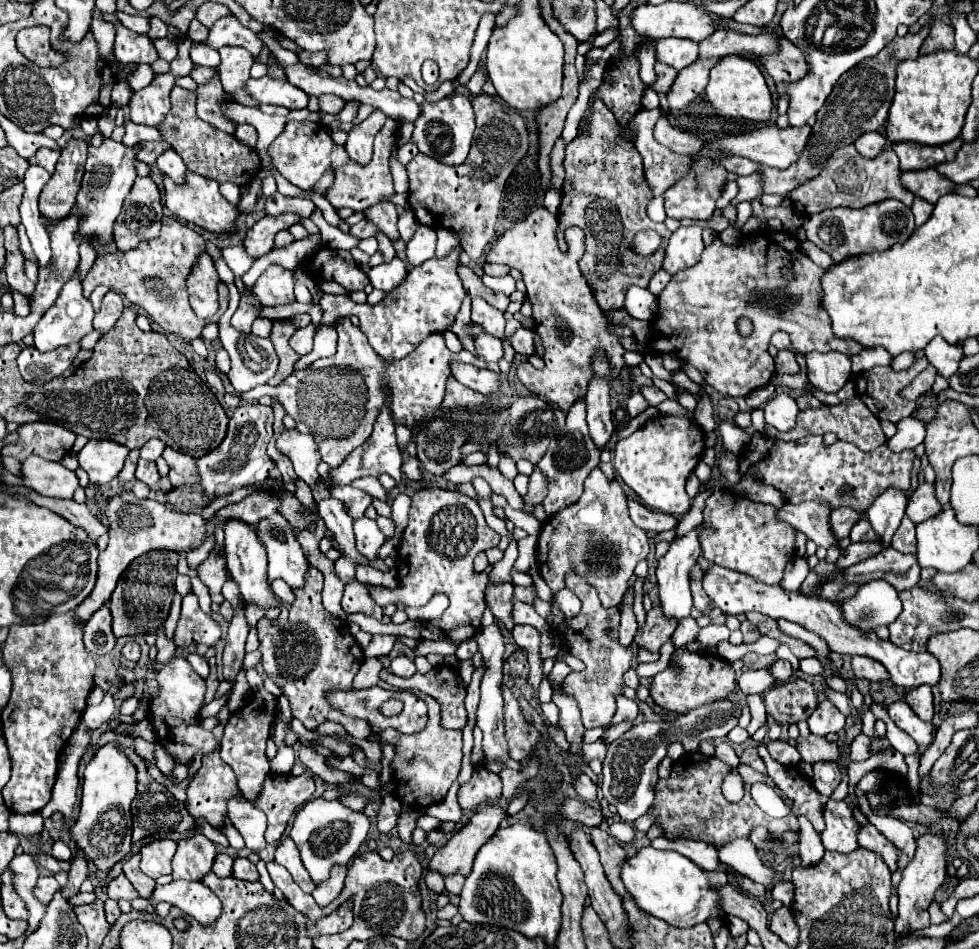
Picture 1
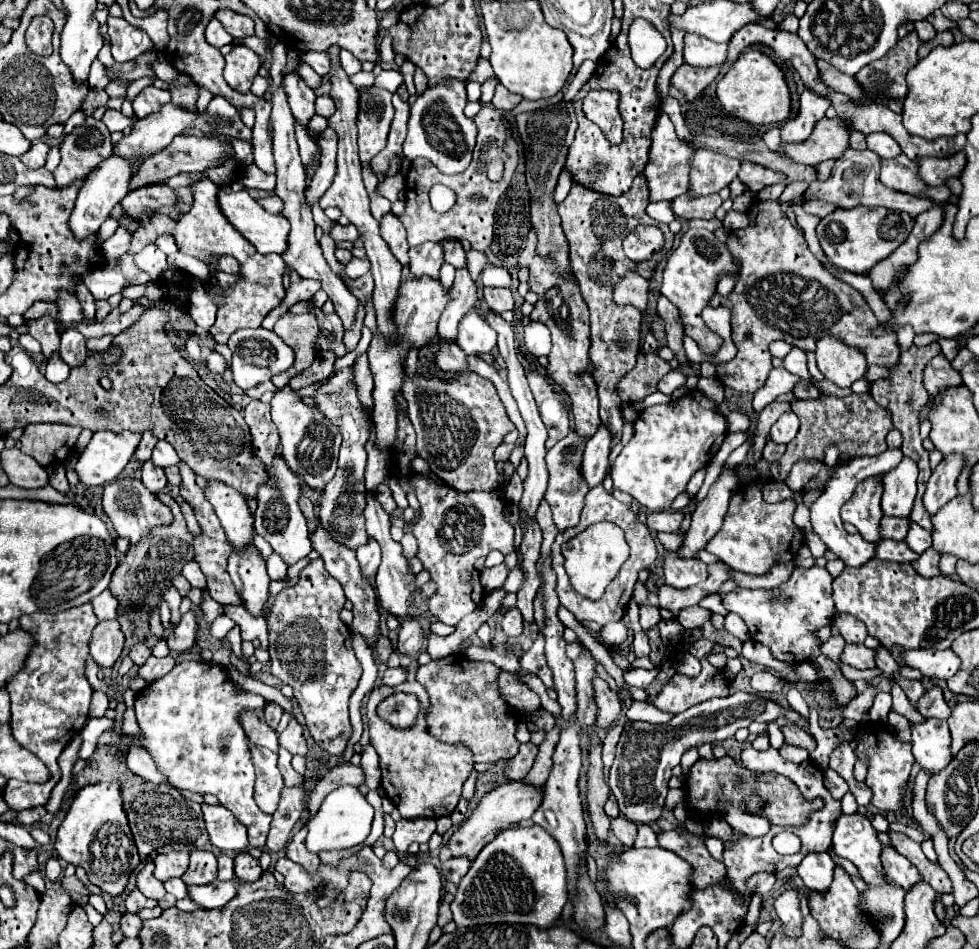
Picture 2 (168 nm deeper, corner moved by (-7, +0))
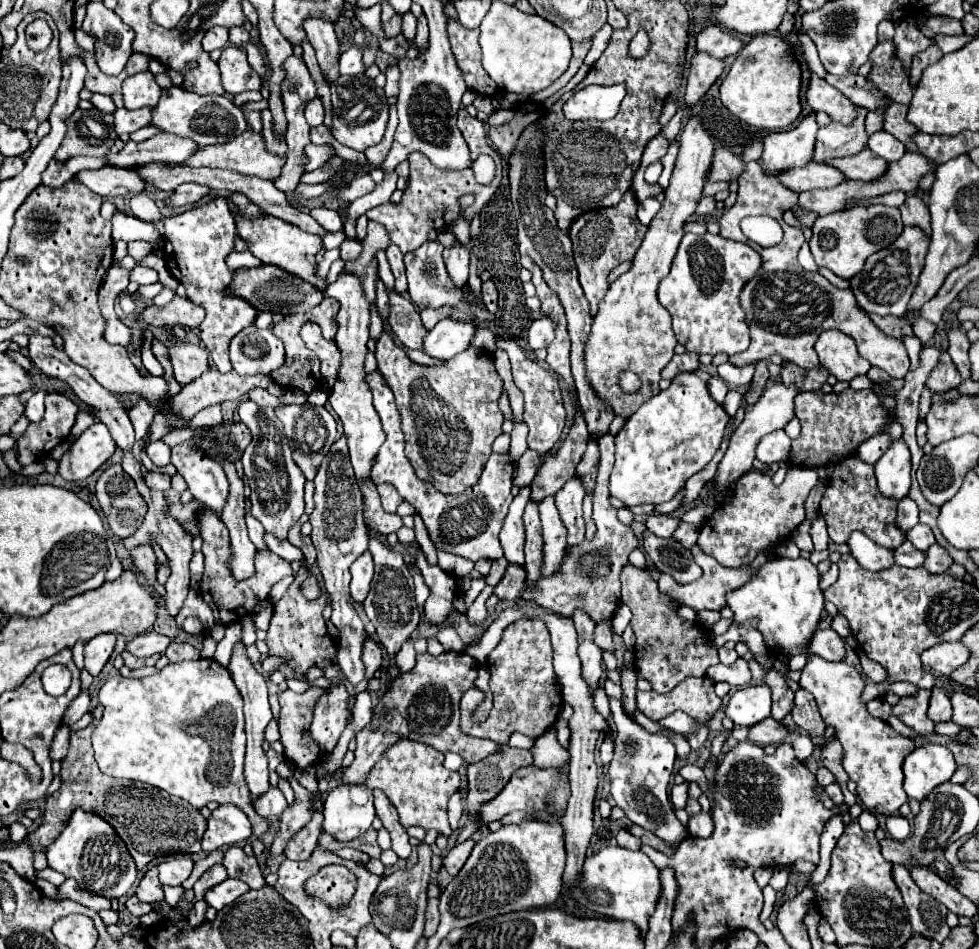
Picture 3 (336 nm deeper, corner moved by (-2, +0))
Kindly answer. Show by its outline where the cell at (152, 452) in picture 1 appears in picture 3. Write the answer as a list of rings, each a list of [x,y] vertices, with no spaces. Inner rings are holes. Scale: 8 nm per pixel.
[[[156,441],[156,443],[150,443],[146,447],[146,455],[150,457],[150,461],[154,465],[168,465],[170,463],[170,447],[164,443],[164,441]]]

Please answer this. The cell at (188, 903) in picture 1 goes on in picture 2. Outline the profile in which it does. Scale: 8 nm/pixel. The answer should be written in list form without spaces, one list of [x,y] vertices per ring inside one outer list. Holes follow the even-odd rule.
[[[215,879],[209,885],[199,885],[199,887],[189,887],[189,895],[193,901],[207,909],[219,909],[227,905],[235,895],[237,895],[237,881],[219,881]]]

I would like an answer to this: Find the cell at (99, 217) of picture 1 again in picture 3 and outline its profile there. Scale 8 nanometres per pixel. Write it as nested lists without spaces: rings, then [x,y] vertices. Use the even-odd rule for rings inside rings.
[[[180,87],[162,89],[160,101],[152,111],[152,125],[164,133],[172,133],[178,137],[186,137],[196,141],[200,147],[212,143],[228,143],[246,131],[246,119],[240,107],[228,101],[222,95],[198,95],[190,91],[182,91]]]

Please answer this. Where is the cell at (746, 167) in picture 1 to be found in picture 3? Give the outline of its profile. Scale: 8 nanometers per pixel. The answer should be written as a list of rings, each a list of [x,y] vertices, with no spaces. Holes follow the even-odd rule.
[[[690,119],[680,133],[680,151],[676,157],[676,165],[672,171],[670,185],[664,193],[664,203],[658,215],[652,219],[644,243],[636,251],[632,259],[632,267],[628,273],[620,275],[608,289],[606,297],[600,301],[598,315],[594,317],[592,333],[586,347],[586,367],[588,379],[594,391],[610,403],[616,415],[628,419],[632,413],[640,409],[650,397],[660,393],[658,381],[664,365],[674,357],[676,335],[672,331],[672,319],[668,311],[660,305],[656,297],[656,287],[662,277],[668,275],[670,263],[676,255],[678,243],[684,235],[684,223],[694,215],[704,185],[708,183],[708,173],[712,169],[714,145],[710,135],[704,131],[698,119]],[[632,371],[640,377],[640,389],[634,393],[626,393],[620,387],[620,373]]]

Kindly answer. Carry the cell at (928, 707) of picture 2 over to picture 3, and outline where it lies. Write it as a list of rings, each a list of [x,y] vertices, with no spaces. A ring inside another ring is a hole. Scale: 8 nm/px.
[[[934,687],[932,689],[932,697],[930,697],[930,707],[928,707],[928,717],[932,721],[950,721],[952,717],[952,705],[950,705],[950,699],[948,695]]]

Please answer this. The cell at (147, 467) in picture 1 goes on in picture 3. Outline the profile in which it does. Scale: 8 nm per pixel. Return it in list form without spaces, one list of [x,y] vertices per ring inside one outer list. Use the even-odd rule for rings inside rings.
[[[146,473],[144,481],[150,489],[156,489],[156,491],[168,491],[170,489],[170,475],[164,475],[164,473]]]

